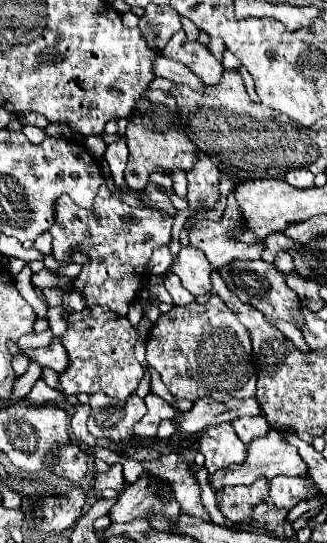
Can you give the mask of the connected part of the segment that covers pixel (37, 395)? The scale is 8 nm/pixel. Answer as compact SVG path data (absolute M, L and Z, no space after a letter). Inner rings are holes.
M39 379L36 381L26 400L32 405L41 405L51 401L52 403L59 403L65 399L57 390L52 389L42 379Z

